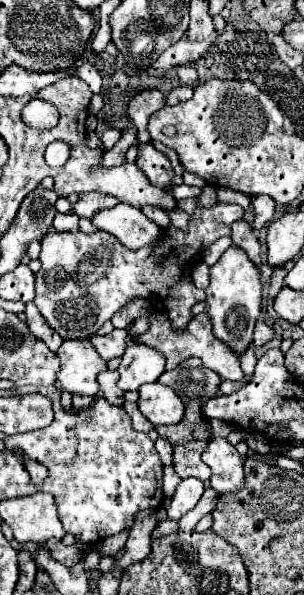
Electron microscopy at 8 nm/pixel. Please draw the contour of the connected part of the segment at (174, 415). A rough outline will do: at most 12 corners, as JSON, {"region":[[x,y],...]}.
{"region":[[159,382],[139,388],[139,410],[153,424],[177,424],[181,398]]}

